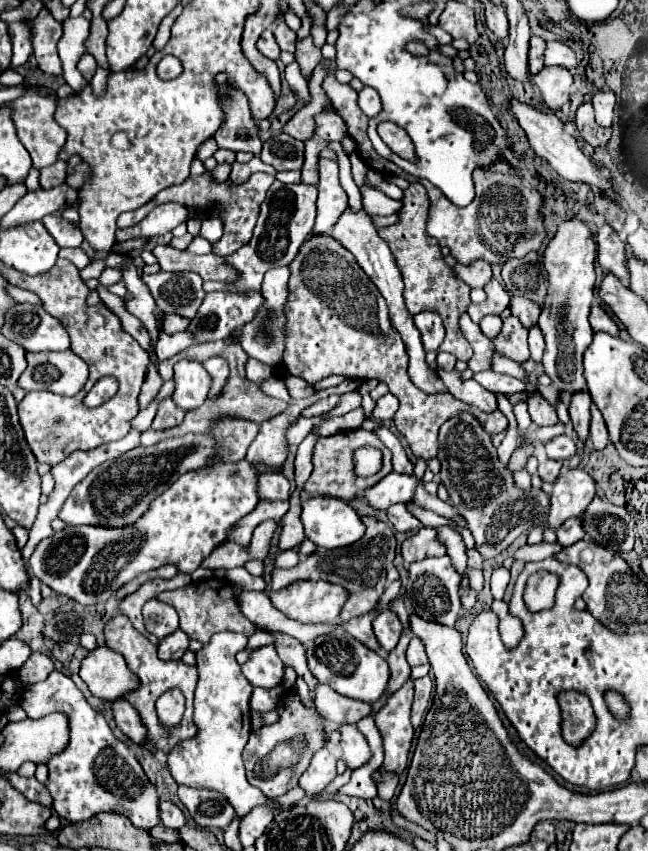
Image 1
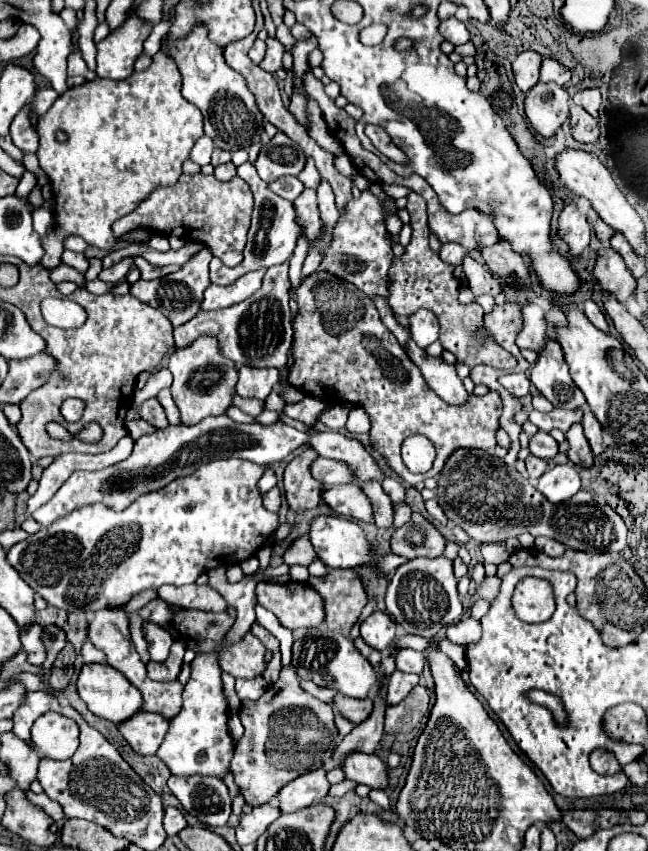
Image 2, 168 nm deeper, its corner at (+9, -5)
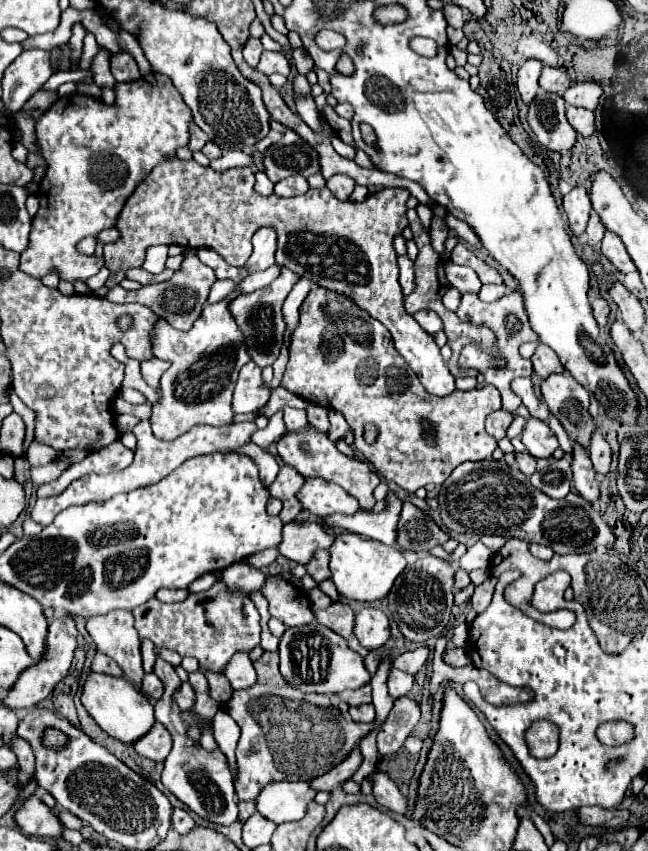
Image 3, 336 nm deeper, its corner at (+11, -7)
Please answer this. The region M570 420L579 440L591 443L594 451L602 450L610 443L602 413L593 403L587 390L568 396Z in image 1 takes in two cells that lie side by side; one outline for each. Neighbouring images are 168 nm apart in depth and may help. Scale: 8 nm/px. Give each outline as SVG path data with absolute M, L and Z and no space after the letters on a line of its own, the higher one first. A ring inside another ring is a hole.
M587 390L573 392L568 396L570 420L574 430L578 434L579 440L586 441L589 435L589 425L591 419L590 408L593 400Z
M592 403L590 408L591 419L589 425L589 435L587 441L591 443L594 451L602 450L610 443L607 427L605 426L602 413Z

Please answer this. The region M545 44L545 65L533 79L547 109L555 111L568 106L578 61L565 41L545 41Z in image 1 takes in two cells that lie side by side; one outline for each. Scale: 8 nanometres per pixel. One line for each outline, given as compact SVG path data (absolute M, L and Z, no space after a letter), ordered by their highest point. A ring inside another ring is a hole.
M545 41L544 61L548 66L561 66L568 71L576 72L578 65L576 54L565 41Z
M544 65L536 75L533 75L534 85L541 93L548 110L559 110L568 106L573 91L572 76L574 72L561 66Z

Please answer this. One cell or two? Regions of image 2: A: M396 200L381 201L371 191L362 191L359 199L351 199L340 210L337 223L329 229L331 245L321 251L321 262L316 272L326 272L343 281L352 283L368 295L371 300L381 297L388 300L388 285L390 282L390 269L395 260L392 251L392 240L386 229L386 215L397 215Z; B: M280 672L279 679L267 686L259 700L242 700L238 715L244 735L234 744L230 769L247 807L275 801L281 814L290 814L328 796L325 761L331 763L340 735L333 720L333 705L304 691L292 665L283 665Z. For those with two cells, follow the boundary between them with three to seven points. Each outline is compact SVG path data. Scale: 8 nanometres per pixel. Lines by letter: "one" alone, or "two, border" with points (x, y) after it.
A: one
B: two, border (324, 768), (315, 768), (296, 776), (276, 794), (275, 800)

